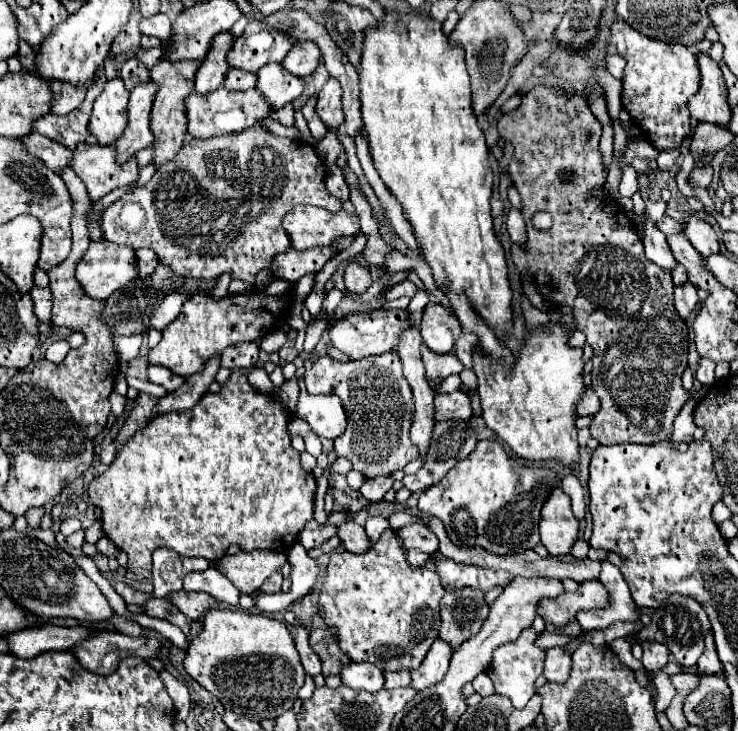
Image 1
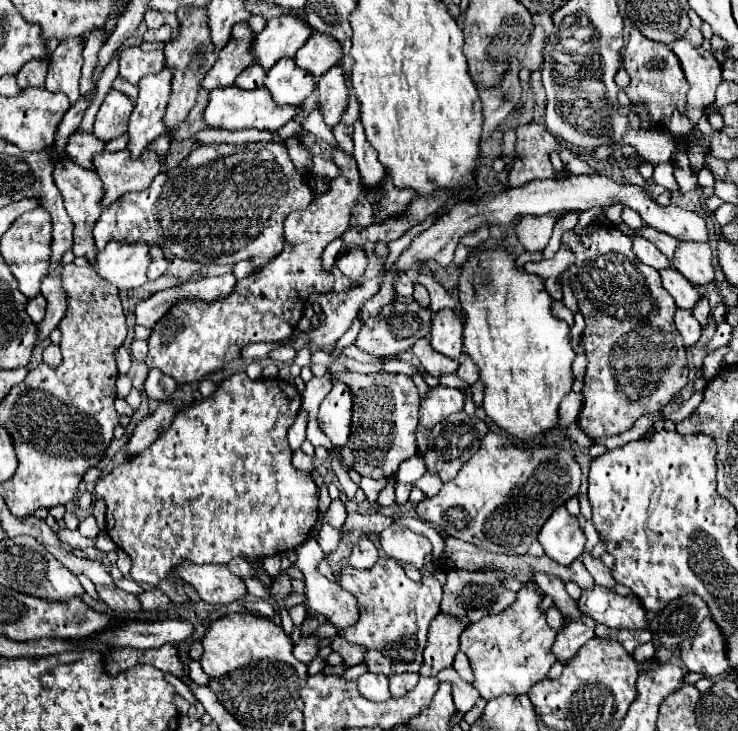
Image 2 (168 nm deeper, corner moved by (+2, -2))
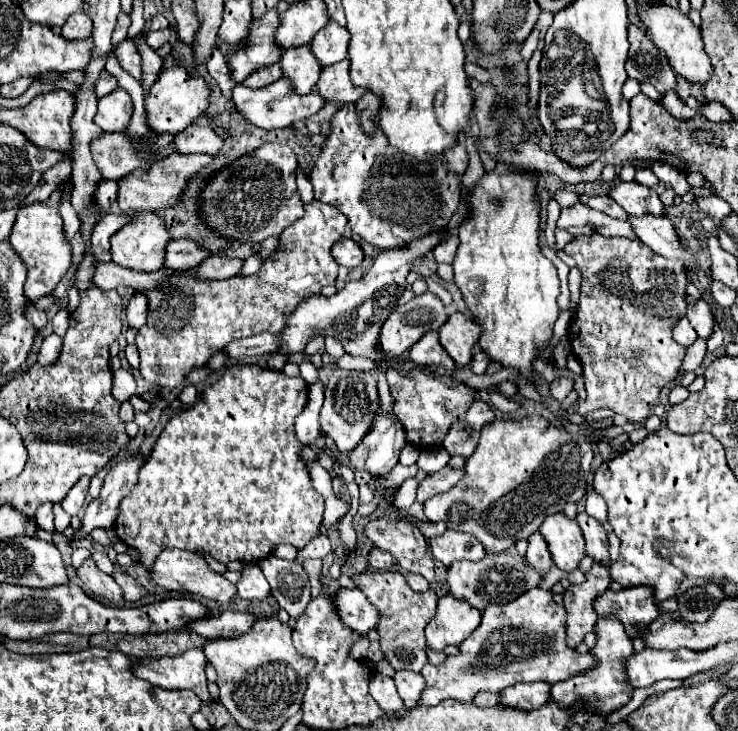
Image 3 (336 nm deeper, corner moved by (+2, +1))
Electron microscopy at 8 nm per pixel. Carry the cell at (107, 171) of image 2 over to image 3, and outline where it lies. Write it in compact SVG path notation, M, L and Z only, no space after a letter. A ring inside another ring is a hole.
M173 154L165 160L153 162L149 170L135 170L123 180L119 180L119 198L117 206L121 212L135 212L135 210L163 210L163 208L173 208L179 204L183 190L187 188L191 178L197 178L199 170L209 166L213 162L213 156L209 154Z

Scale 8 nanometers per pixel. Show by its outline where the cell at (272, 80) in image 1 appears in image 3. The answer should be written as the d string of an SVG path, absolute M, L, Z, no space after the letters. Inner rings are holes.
M309 44L285 50L279 64L283 68L283 76L293 82L297 94L309 94L321 74L321 64L315 60Z

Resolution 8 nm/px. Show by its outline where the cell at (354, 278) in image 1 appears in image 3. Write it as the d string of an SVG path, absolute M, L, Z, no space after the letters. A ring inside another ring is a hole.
M341 236L335 242L333 256L335 256L337 264L341 264L341 266L345 266L349 270L351 268L357 268L363 262L363 250L361 250L361 246L355 240L347 238L347 236Z

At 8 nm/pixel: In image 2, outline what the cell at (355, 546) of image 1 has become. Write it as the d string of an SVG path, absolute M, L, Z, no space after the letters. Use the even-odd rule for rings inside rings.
M361 535L357 545L349 555L349 565L355 569L371 569L373 563L379 559L379 551L367 535Z

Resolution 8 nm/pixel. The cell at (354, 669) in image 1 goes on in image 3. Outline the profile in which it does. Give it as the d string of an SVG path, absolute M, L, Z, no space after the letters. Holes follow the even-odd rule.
M375 674L371 678L371 684L369 684L369 692L371 696L375 698L375 702L379 704L379 708L383 712L397 712L397 710L403 710L403 700L399 698L397 694L397 688L395 688L395 682L393 678L389 676L383 676L383 674Z

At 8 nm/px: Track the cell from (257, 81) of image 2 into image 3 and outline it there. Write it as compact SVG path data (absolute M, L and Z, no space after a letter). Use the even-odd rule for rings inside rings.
M271 64L271 66L263 66L263 68L255 70L253 74L249 74L249 78L245 78L243 84L249 88L263 88L267 84L277 82L281 76L283 76L283 72L281 72L279 64Z

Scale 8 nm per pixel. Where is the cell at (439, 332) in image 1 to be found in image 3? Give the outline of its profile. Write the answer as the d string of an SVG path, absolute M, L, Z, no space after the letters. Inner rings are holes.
M461 312L449 316L447 324L439 330L439 342L451 354L457 366L467 366L477 348L481 326Z

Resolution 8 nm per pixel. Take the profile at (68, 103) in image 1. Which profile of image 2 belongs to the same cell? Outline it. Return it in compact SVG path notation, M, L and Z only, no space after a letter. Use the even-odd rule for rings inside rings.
M73 37L65 43L59 43L59 47L53 51L49 61L49 73L45 87L49 91L61 91L69 97L71 103L79 99L79 79L81 79L81 41L79 37Z

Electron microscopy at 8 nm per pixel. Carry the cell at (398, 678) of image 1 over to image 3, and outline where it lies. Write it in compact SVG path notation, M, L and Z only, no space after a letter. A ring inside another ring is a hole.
M399 670L395 674L395 684L397 684L397 692L403 698L405 706L407 708L415 708L417 702L419 702L419 698L421 698L421 692L425 688L423 676L421 674L415 674L415 672Z

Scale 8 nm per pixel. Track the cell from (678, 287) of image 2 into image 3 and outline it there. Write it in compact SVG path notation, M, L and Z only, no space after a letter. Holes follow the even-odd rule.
M705 300L689 302L689 306L687 306L687 318L689 318L691 326L695 328L695 332L699 334L699 338L707 340L713 334L715 318L713 318L711 308L709 308L709 304Z

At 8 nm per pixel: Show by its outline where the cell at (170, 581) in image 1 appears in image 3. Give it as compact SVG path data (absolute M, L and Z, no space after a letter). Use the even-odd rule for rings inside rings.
M101 550L93 552L93 560L95 560L97 568L99 568L99 570L103 570L105 574L111 574L111 572L113 572L113 562L109 560L109 556L107 556L105 552L101 552Z

